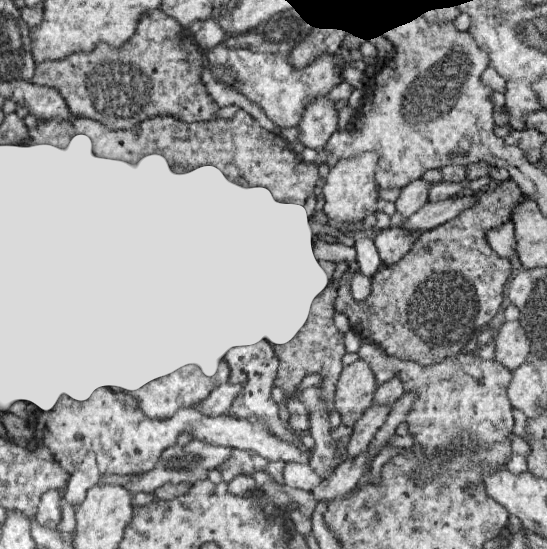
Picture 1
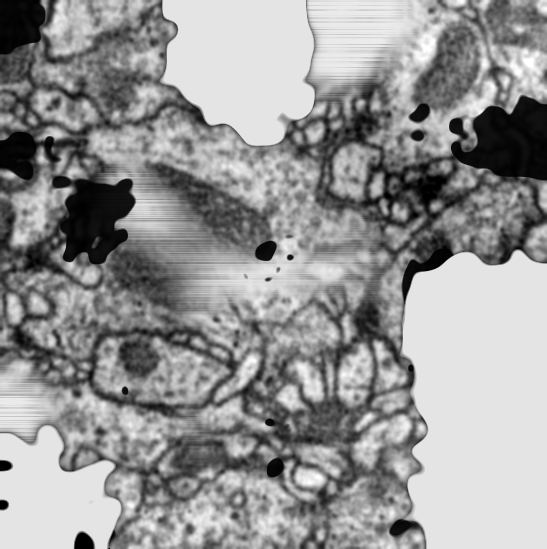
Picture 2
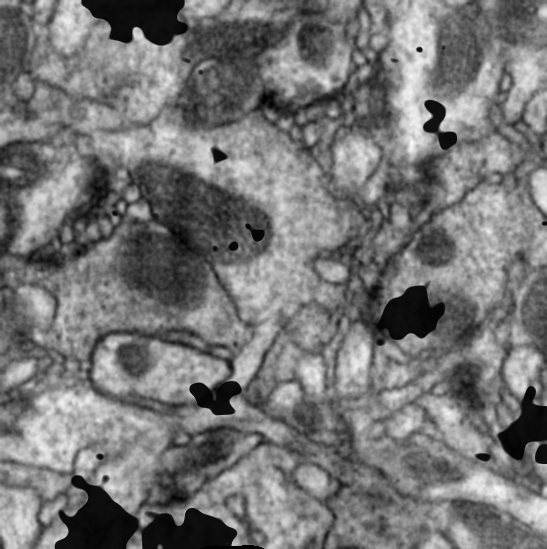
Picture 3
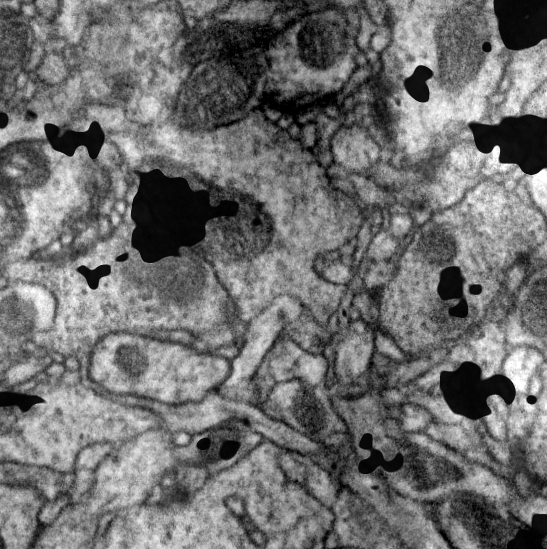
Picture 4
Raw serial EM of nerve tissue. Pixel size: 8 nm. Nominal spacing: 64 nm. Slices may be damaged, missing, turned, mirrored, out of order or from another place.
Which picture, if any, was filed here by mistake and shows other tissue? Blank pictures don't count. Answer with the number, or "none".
none

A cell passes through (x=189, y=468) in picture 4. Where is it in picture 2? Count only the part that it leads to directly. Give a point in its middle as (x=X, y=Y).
(x=183, y=487)

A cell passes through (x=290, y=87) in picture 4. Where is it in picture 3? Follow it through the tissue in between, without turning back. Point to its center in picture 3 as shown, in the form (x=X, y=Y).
(x=314, y=60)

